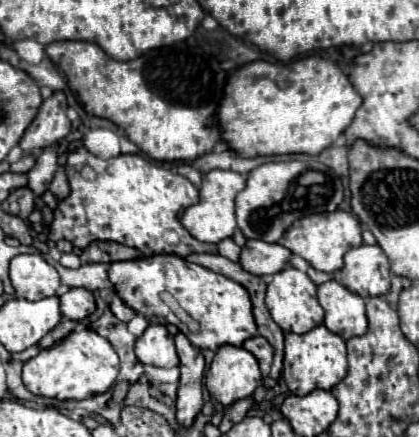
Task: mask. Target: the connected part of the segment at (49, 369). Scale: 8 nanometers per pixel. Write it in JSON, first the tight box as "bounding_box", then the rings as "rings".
{"bounding_box":[23,329,119,401],"rings":[[[93,329],[73,331],[59,343],[49,349],[41,349],[41,353],[29,359],[23,365],[23,383],[25,387],[41,397],[53,397],[61,401],[69,399],[87,399],[91,395],[105,393],[119,373],[119,357],[111,343],[99,337]]]}

